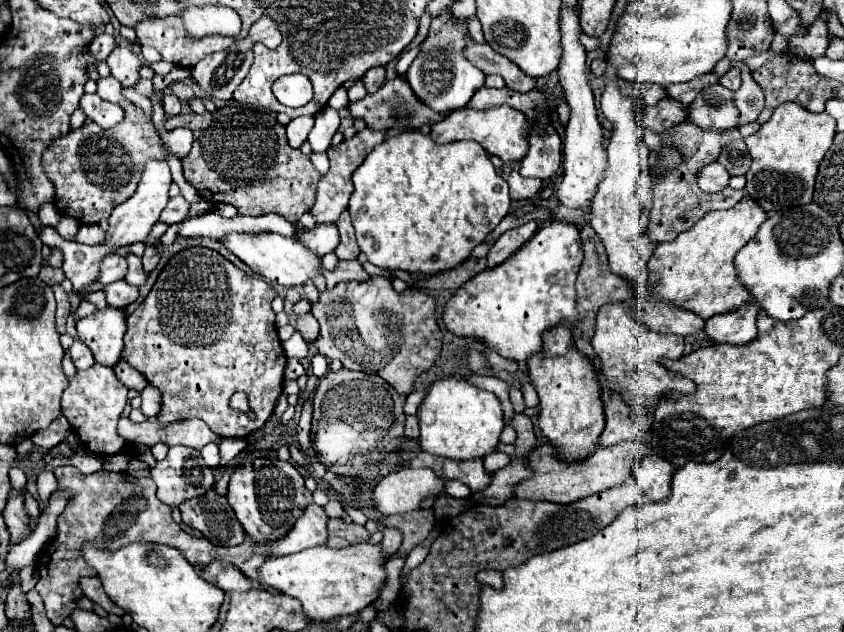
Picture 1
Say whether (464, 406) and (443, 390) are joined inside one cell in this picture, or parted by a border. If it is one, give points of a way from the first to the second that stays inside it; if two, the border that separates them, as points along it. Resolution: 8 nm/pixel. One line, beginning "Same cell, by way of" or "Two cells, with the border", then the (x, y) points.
Same cell, by way of (465, 404), (452, 399)

